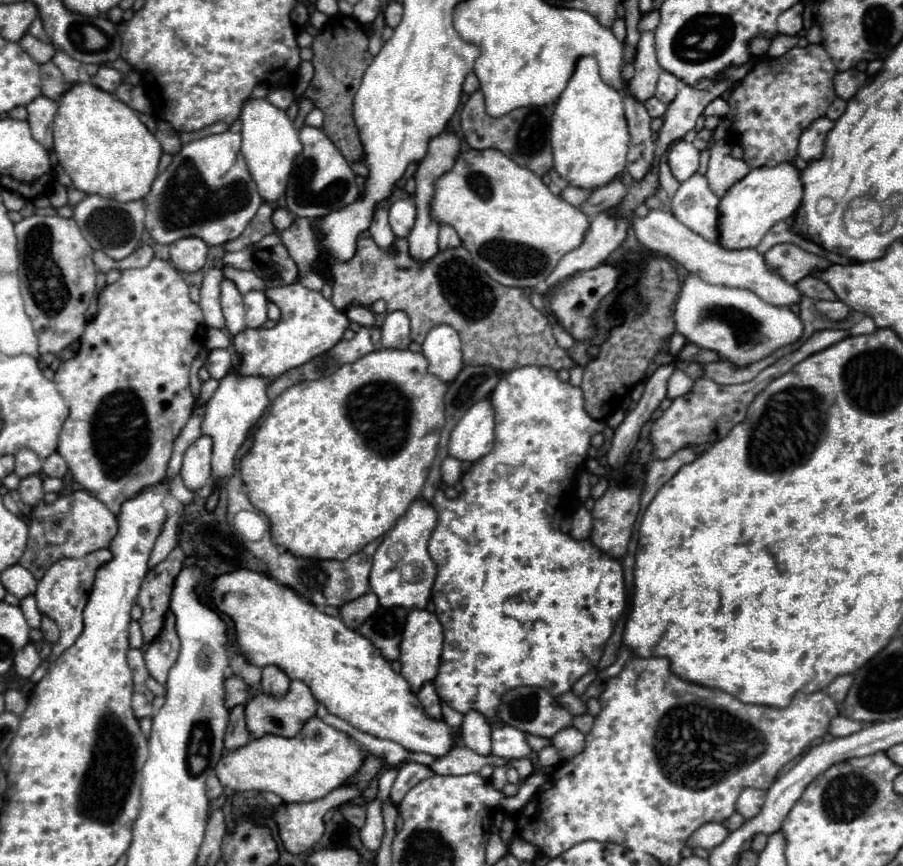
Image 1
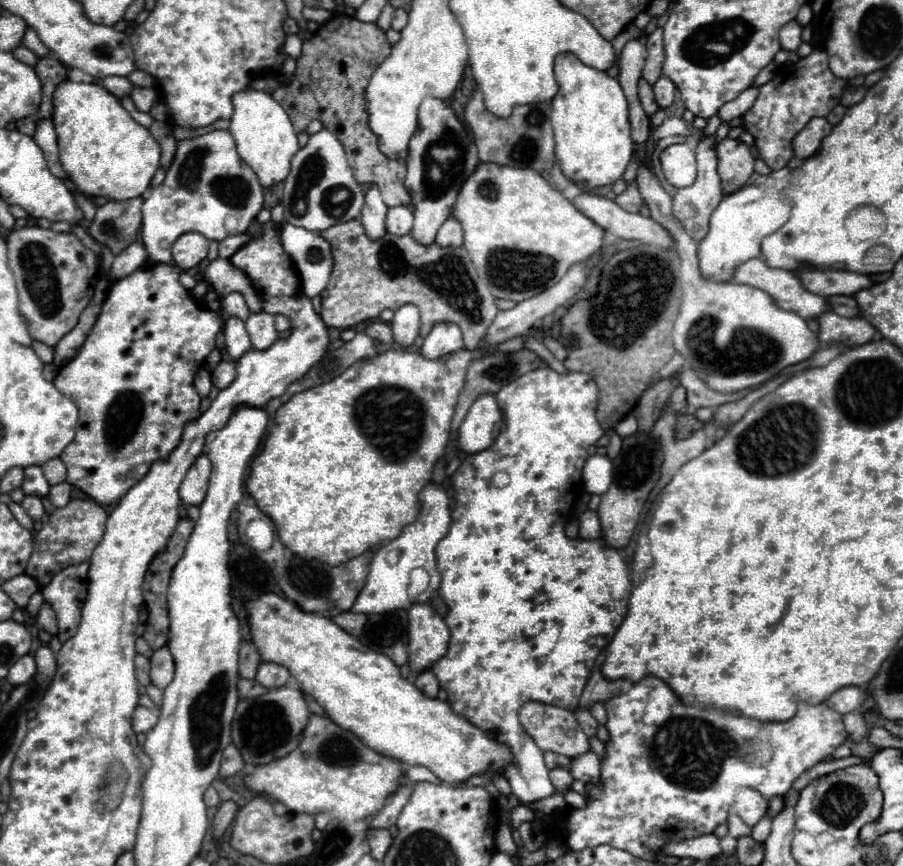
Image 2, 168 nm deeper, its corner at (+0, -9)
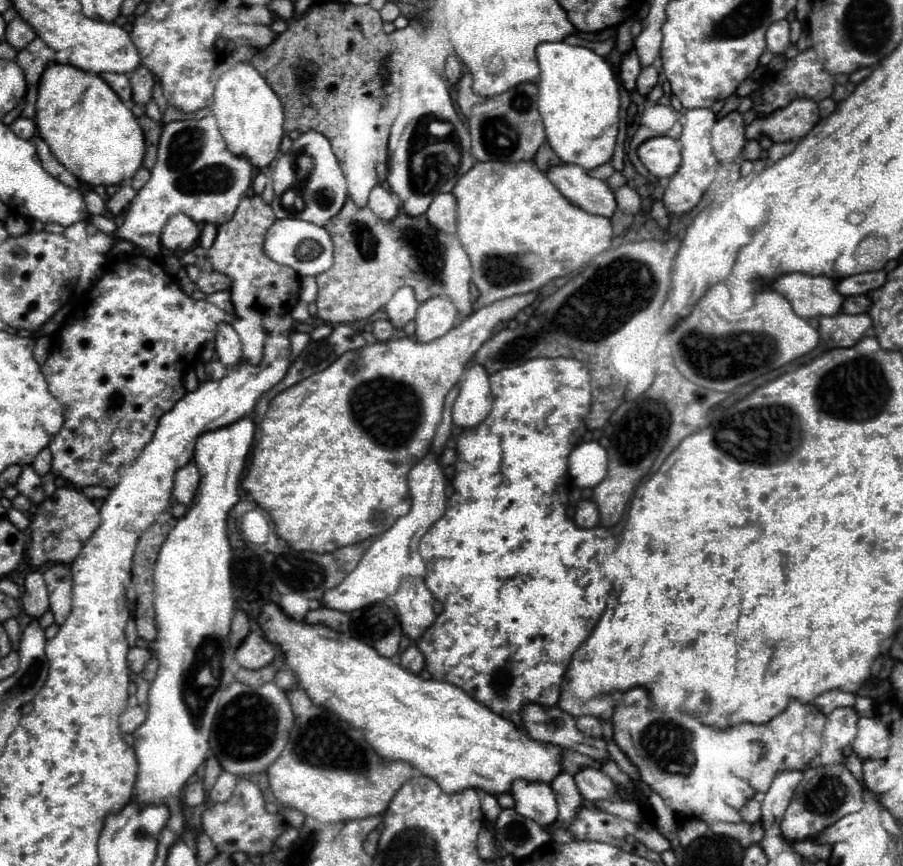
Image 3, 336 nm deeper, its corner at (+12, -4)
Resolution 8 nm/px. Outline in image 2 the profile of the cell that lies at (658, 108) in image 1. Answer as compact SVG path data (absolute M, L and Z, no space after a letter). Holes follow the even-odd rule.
M640 80L640 102L642 102L642 108L644 108L644 112L648 116L652 116L652 114L658 112L658 104L656 104L652 88L648 86L646 80Z

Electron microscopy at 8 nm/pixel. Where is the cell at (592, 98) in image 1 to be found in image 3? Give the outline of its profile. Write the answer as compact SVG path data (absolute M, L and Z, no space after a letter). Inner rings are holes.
M564 41L540 43L536 47L536 59L540 65L538 111L542 115L546 137L554 153L560 157L562 163L574 163L584 167L586 171L610 161L616 145L616 135L618 135L618 111L620 111L618 79L610 63L588 47L568 45Z

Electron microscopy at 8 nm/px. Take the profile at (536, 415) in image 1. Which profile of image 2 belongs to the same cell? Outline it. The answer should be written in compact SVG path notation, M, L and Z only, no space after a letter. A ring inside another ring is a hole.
M544 366L544 368L536 368L536 370L516 378L508 386L504 386L504 390L500 390L496 394L496 400L504 414L504 430L500 432L500 436L488 450L466 458L462 462L462 466L452 476L454 500L456 501L451 509L452 523L448 534L436 546L436 564L438 564L438 572L442 576L440 598L448 606L448 614L446 614L444 622L450 628L450 644L448 644L448 654L432 666L432 672L436 674L442 690L446 690L448 702L456 710L456 714L460 714L462 718L466 718L468 722L472 722L474 726L478 726L480 730L490 734L496 742L510 748L512 760L502 768L502 774L510 782L512 794L522 804L530 804L534 800L552 796L556 792L556 788L552 786L552 782L548 778L548 768L544 766L544 752L534 744L534 740L530 740L530 736L524 732L524 728L518 726L516 712L522 704L526 704L530 700L538 700L545 704L558 702L558 706L564 706L570 710L578 708L580 694L588 682L588 676L594 668L594 662L596 662L600 650L604 646L608 646L608 642L614 638L616 630L620 628L620 622L626 618L626 608L628 608L628 598L630 598L632 586L630 586L630 578L628 578L628 568L626 568L618 550L608 548L604 544L604 540L580 540L580 538L570 540L564 534L566 516L562 516L562 504L560 504L562 494L566 494L574 486L574 478L582 478L582 468L584 468L584 462L588 460L590 446L594 446L604 436L604 430L600 428L600 424L596 420L596 404L598 404L596 382L584 372L556 374L554 370ZM506 474L510 476L510 482L502 488L494 486L494 480L500 480L500 476L506 476Z

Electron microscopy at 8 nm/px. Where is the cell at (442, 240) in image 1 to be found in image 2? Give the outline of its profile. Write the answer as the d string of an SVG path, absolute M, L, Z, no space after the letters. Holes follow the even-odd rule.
M448 218L436 236L436 244L438 246L462 246L462 226L456 218Z

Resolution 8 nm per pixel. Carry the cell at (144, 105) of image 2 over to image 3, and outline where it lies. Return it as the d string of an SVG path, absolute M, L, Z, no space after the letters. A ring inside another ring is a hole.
M140 65L132 75L130 75L130 83L132 83L132 99L138 105L146 105L148 101L152 101L152 87L156 83L156 77L150 69L146 69L144 65Z

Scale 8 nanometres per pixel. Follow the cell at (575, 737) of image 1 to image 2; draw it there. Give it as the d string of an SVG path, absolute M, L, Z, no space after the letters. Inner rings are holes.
M588 750L588 754L580 754L580 758L572 760L570 774L574 780L596 784L600 778L600 758L592 750Z

